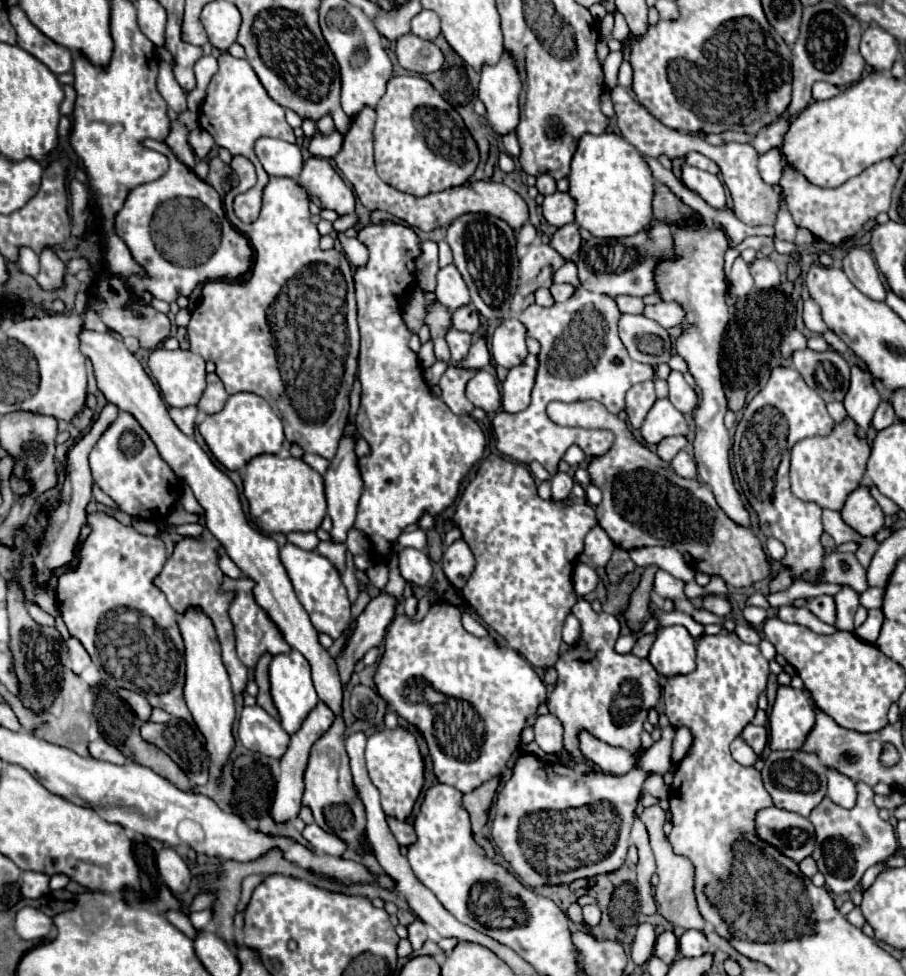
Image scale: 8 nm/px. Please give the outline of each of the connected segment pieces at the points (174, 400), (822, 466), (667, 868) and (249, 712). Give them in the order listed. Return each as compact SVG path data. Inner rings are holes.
M158 347L152 351L150 359L148 359L148 367L162 391L164 401L170 407L188 407L188 405L198 405L198 399L202 397L204 389L206 389L206 369L204 369L204 359L192 351L184 351L184 349L176 349L176 351L168 351L164 347Z
M846 417L844 421L836 423L832 433L828 433L826 437L810 437L794 445L790 467L792 493L802 501L812 501L820 507L840 511L848 495L860 487L866 473L868 457L868 439L858 437L858 425L850 417Z
M654 805L654 807L648 807L640 813L640 819L642 823L646 825L648 829L648 839L650 839L650 847L654 851L654 857L656 857L656 867L658 867L658 877L660 877L660 883L656 885L656 903L658 903L658 913L668 919L674 927L682 927L682 929L698 929L702 931L704 929L704 919L698 911L698 905L696 905L696 895L694 895L694 865L688 857L682 857L682 855L676 855L672 851L672 845L668 843L668 837L664 835L662 831L662 825L666 821L666 813Z
M258 705L244 707L238 735L244 747L270 759L282 759L290 743L290 735L280 727L280 723Z

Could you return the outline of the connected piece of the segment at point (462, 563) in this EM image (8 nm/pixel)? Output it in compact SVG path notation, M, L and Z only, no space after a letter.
M458 539L454 541L446 551L444 551L444 557L442 557L442 567L444 567L444 573L446 577L450 579L450 583L456 587L456 589L462 589L472 573L476 565L476 559L474 559L474 553L472 549L468 547L468 543L464 539Z

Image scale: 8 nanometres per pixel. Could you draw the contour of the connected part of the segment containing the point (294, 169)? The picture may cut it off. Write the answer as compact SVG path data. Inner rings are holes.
M258 139L256 157L270 177L296 177L302 171L302 153L298 145L286 143L282 139Z

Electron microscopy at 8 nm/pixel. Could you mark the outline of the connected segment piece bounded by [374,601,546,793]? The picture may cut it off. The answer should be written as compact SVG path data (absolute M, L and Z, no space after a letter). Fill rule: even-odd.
M442 601L434 603L422 621L412 621L406 615L394 617L386 631L386 647L374 683L388 707L424 735L436 779L462 793L470 793L502 773L520 745L526 719L546 701L542 679L520 653L490 637L478 639L470 635L462 627L460 609Z

